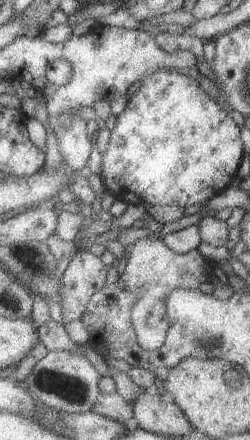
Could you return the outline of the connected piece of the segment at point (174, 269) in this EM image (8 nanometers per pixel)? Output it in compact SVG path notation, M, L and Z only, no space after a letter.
M155 236L136 240L125 248L123 255L128 261L118 281L127 291L137 295L130 302L129 322L144 350L159 349L167 337L168 313L165 309L165 297L173 289L183 287L197 290L201 283L209 281L210 261L198 248L180 254L169 249L163 240Z

